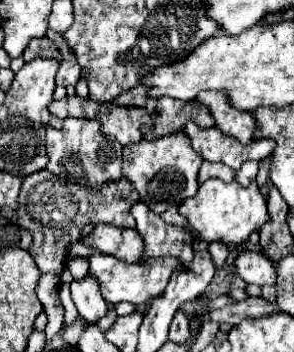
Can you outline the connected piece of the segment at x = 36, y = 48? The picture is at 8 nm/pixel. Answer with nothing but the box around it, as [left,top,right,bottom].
[23,37,61,61]

